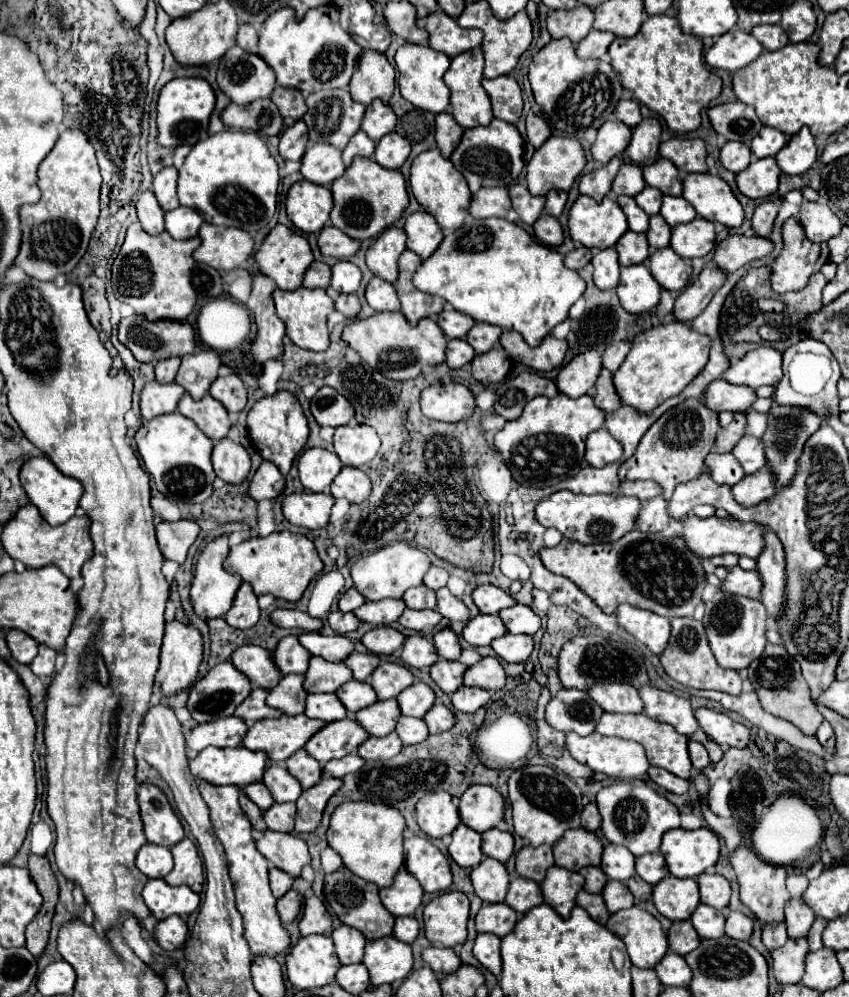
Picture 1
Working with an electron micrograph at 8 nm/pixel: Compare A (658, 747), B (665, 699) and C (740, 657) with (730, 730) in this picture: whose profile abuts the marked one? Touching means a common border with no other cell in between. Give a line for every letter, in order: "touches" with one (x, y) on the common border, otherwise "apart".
A: apart
B: touches (696, 718)
C: apart

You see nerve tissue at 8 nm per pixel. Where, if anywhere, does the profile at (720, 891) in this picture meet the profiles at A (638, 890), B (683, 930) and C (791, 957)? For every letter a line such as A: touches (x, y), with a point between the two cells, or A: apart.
A: apart
B: apart
C: apart

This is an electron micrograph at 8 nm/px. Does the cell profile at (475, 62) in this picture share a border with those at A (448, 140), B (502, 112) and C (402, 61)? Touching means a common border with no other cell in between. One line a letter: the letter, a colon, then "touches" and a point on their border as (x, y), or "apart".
A: touches (456, 120)
B: touches (489, 97)
C: touches (447, 85)

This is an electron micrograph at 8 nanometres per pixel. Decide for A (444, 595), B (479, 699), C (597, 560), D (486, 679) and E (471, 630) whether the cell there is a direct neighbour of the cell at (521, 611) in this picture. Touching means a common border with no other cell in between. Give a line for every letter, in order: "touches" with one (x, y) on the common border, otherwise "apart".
A: apart
B: apart
C: apart
D: apart
E: touches (503, 622)

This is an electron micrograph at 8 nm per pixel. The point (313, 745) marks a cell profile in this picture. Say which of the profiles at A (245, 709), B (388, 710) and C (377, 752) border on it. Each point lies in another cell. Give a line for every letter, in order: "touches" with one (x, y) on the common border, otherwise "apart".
A: apart
B: touches (361, 725)
C: touches (361, 744)

